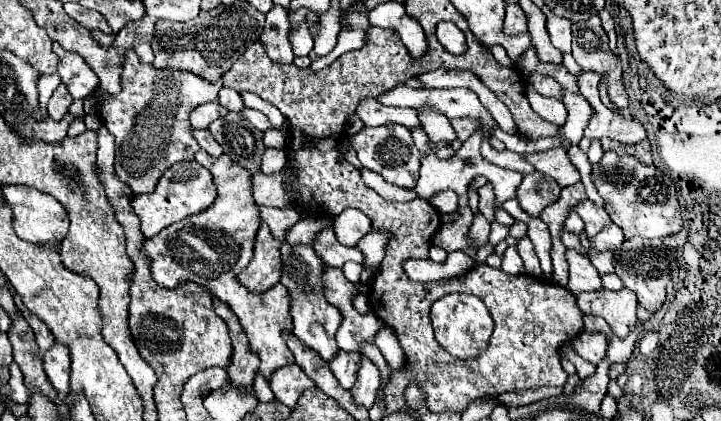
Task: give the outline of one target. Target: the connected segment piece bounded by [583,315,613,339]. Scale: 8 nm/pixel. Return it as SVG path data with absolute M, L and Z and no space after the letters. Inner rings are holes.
M584 315L583 324L585 331L603 331L603 333L607 335L607 339L611 339L611 337L613 337L611 327L607 325L607 321L605 321L605 319L601 319L599 316Z

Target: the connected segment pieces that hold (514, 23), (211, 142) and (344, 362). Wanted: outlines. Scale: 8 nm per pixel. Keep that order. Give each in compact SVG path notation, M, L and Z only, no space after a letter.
M509 3L507 5L507 35L519 35L519 33L527 33L525 13L521 11L517 3Z
M205 129L205 131L195 131L193 135L195 135L197 143L201 145L201 149L205 149L209 155L219 155L219 153L221 153L219 143L213 139L213 135L211 135L209 129Z
M339 351L339 355L329 363L331 373L337 377L337 381L345 389L351 389L353 387L353 383L357 379L359 365L361 365L359 353L347 353L347 351Z

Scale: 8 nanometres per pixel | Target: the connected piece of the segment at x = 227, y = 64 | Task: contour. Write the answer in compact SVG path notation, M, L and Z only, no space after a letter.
M237 1L231 5L221 3L219 7L213 7L213 11L199 11L197 19L185 23L159 19L151 43L155 51L153 67L193 71L209 83L215 83L243 55L247 45L259 41L263 23L265 15L247 1Z

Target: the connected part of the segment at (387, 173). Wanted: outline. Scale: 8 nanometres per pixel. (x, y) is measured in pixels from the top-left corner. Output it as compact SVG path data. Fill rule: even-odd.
M387 123L381 127L363 127L357 135L349 137L351 147L357 151L363 167L373 167L389 183L413 189L419 179L419 151L411 139L411 131L405 125Z

